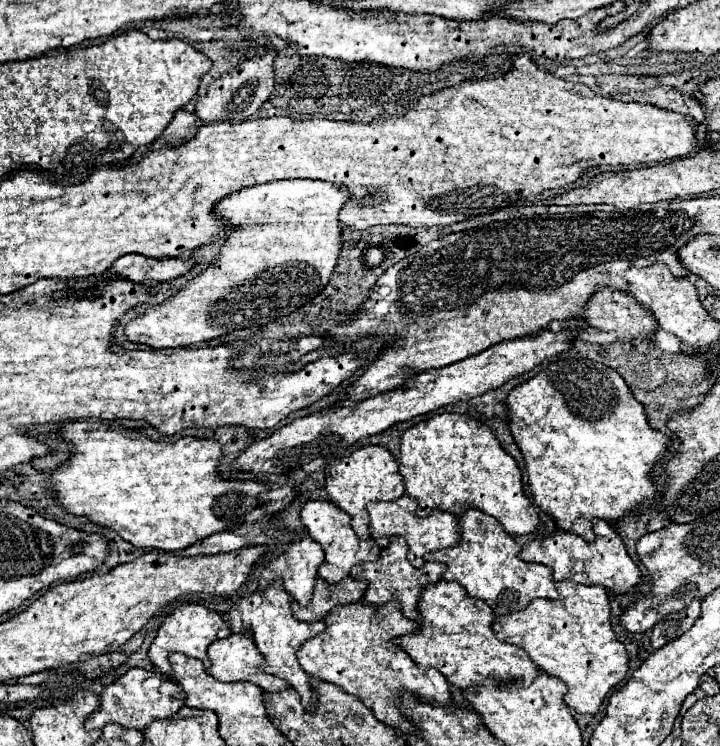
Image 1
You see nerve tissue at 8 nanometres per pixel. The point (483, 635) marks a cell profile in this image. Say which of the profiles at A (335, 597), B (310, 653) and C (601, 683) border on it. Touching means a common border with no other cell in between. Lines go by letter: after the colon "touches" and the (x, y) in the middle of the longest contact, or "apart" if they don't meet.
A: apart
B: touches (415, 660)
C: touches (515, 645)

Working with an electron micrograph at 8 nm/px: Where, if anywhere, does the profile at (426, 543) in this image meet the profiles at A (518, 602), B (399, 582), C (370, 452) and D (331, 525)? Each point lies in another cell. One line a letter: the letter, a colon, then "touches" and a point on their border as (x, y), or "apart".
A: touches (449, 546)
B: touches (407, 551)
C: touches (368, 513)
D: touches (376, 543)

